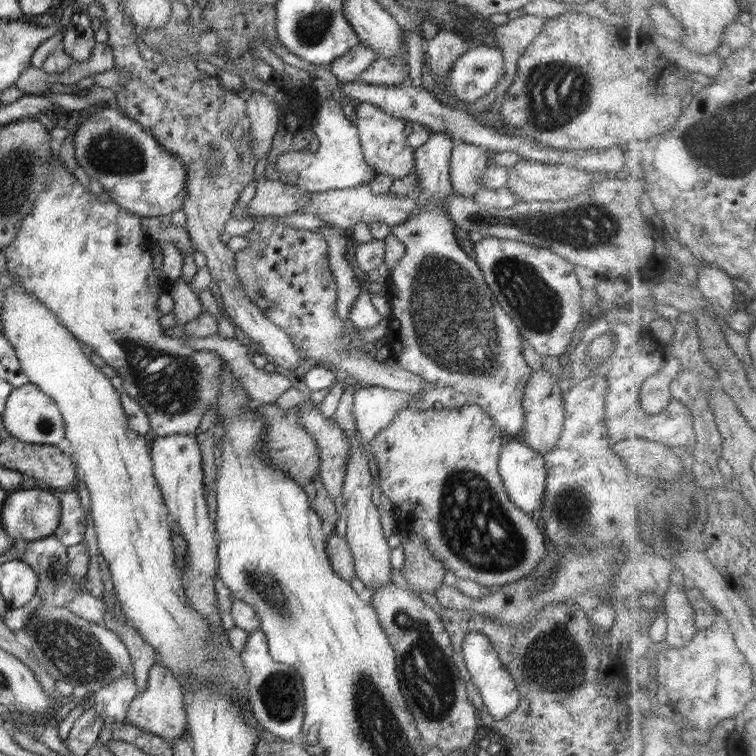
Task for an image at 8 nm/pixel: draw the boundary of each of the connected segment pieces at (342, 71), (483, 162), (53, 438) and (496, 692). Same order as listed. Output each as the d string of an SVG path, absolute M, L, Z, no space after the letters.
M358 41L346 54L330 63L332 74L342 83L357 81L360 74L377 59L374 49Z
M457 144L451 154L449 178L453 192L464 196L476 196L482 192L484 172L488 168L491 154L474 144Z
M32 383L13 388L8 395L4 413L1 415L5 430L18 440L56 446L65 437L65 427L58 405Z
M480 632L466 634L466 638L462 642L462 656L464 656L464 662L466 663L474 689L481 696L486 710L496 720L506 718L509 714L512 714L517 709L520 701L519 692L512 676L508 674L502 665L498 653L496 653L490 640L484 634L480 634Z

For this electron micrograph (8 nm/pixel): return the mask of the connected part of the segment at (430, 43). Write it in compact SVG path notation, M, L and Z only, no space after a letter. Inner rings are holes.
M439 30L432 39L424 42L425 52L428 54L428 64L432 70L432 76L436 82L443 83L446 75L449 75L454 61L464 56L469 49L469 42L458 33Z

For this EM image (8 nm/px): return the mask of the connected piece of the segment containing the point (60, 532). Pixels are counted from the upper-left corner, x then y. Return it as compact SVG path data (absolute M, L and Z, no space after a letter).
M72 489L60 490L61 515L58 528L54 531L62 544L74 546L84 540L87 513L80 505L78 492Z

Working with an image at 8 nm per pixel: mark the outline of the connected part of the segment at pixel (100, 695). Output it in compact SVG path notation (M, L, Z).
M126 676L90 694L89 704L92 704L96 712L105 718L106 726L116 721L125 721L127 708L136 694L138 690L134 676Z

